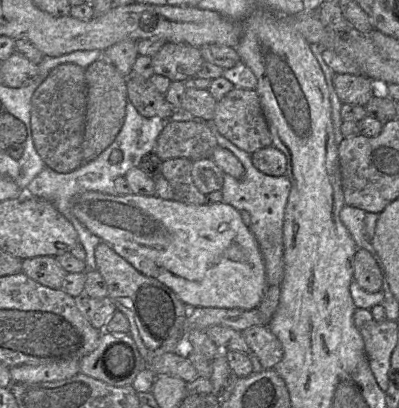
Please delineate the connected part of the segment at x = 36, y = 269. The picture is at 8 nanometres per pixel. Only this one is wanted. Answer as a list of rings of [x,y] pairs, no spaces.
[[[38,256],[22,260],[22,272],[51,289],[62,289],[68,274],[53,256]]]

